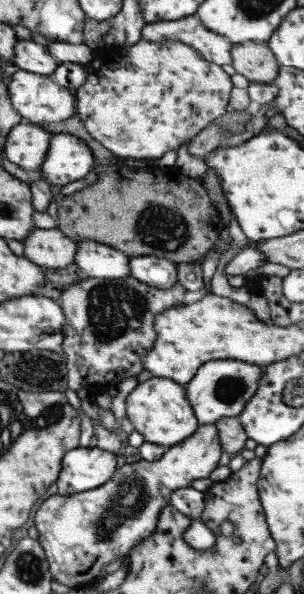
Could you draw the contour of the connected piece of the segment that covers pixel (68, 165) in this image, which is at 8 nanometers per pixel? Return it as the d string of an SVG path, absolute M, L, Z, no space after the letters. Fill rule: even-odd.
M56 133L39 172L50 186L63 186L87 177L96 163L96 154L88 142L70 133Z

